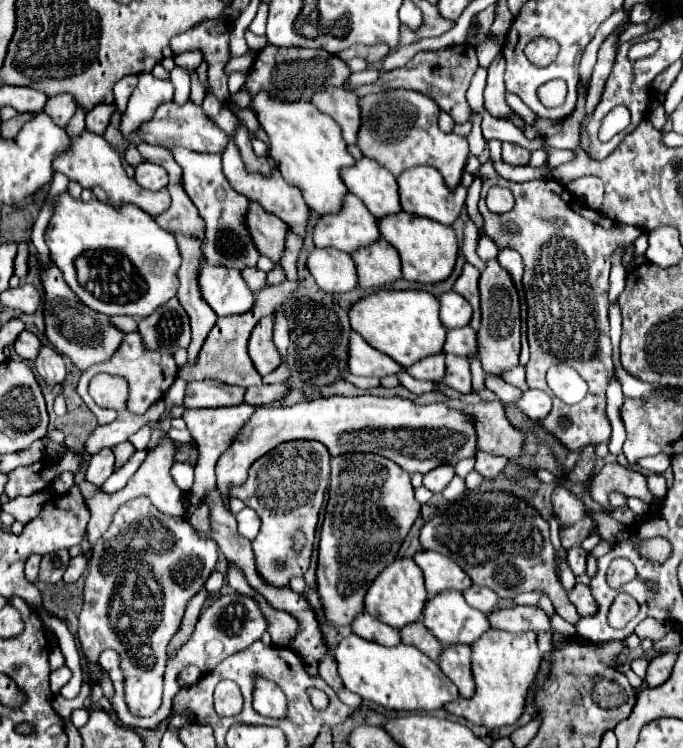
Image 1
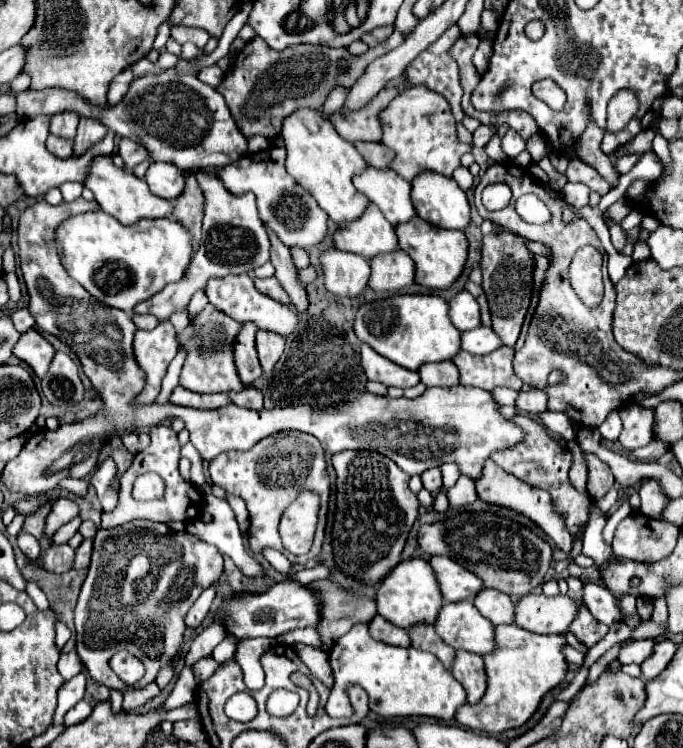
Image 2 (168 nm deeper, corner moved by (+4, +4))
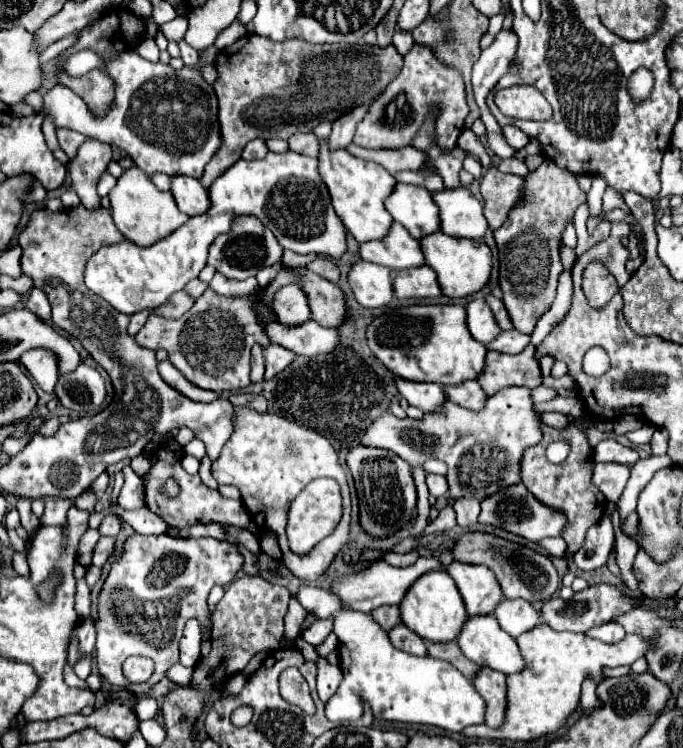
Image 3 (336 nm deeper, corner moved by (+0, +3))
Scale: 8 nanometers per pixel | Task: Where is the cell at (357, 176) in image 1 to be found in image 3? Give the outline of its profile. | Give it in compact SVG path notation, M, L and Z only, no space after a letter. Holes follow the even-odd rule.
M397 183L393 195L385 199L385 207L415 239L439 231L439 209L425 187Z

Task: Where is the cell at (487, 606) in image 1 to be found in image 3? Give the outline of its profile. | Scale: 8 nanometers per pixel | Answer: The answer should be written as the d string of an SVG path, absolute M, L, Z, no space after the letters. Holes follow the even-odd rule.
M501 599L493 611L499 627L509 635L517 637L539 623L539 613L525 599Z

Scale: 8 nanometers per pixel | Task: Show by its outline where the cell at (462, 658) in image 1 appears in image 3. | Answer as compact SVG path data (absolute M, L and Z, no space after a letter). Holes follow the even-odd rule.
M481 667L473 679L473 685L485 699L485 723L489 727L499 727L505 713L505 675L499 671L489 671L489 667Z

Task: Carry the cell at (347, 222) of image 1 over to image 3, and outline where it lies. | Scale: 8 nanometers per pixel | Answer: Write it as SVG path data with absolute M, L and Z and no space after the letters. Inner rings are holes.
M391 223L389 235L385 239L359 245L359 255L363 261L371 261L391 269L409 269L423 265L419 241L413 239L401 223Z

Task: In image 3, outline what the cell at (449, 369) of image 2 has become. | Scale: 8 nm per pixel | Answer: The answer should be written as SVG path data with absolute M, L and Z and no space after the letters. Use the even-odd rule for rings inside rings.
M465 381L455 387L443 387L443 391L447 399L459 403L461 407L469 407L469 409L481 409L487 399L477 381Z

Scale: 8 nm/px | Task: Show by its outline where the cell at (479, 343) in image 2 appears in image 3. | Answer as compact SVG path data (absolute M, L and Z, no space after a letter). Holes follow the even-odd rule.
M501 331L493 343L487 343L489 351L501 351L501 353L519 353L523 347L529 345L529 335L523 335L519 331Z

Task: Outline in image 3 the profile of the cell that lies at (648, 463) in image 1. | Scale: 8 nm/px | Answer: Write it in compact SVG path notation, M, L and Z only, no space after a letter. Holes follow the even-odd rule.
M655 429L653 439L651 439L651 451L653 451L653 455L665 455L665 451L667 451L667 431Z

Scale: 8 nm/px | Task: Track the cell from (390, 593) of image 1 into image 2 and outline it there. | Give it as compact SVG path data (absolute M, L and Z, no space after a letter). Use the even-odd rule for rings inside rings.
M411 558L399 562L377 588L377 612L399 628L415 624L435 624L435 618L443 606L443 596L433 568L423 558Z

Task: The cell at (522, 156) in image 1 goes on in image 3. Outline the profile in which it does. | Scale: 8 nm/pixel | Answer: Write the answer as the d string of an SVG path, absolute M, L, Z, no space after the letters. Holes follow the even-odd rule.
M505 125L503 127L503 135L505 135L505 141L517 151L517 149L523 149L527 143L529 143L529 137L521 131L521 129L517 129L515 125Z

